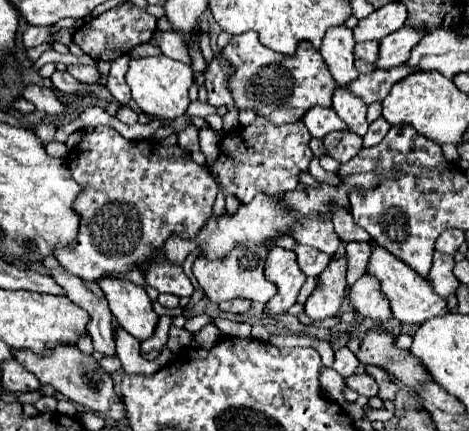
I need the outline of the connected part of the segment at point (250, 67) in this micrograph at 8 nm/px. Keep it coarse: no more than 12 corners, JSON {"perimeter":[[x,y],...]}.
{"perimeter":[[256,32],[222,54],[240,110],[274,124],[332,106],[336,80],[308,42],[276,54]]}

